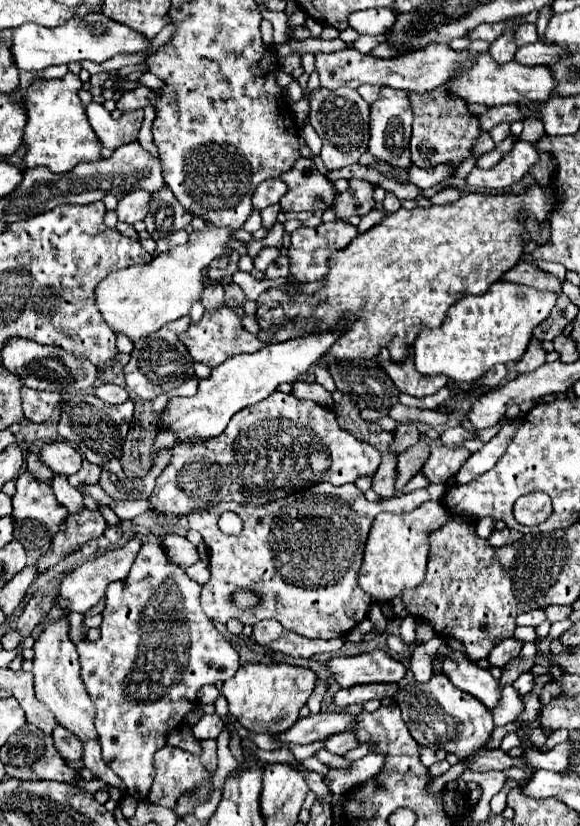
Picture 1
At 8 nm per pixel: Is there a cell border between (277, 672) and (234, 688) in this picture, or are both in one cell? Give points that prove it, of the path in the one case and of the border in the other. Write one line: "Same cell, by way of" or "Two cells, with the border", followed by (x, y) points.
Same cell, by way of (252, 677)

